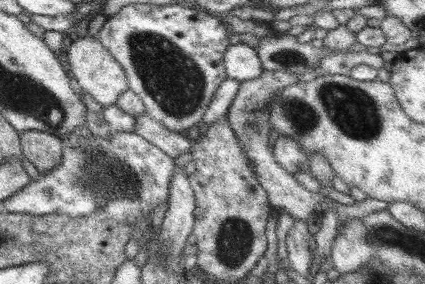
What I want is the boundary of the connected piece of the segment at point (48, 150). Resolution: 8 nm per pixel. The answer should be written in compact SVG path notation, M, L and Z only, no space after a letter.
M20 132L23 158L27 159L41 174L52 171L61 163L63 142L48 132Z

